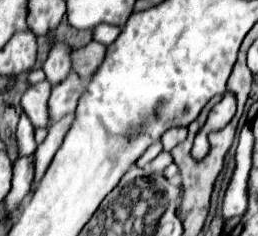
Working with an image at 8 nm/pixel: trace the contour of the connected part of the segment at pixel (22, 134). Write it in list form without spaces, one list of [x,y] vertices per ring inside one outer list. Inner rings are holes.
[[[21,115],[19,127],[17,127],[17,149],[19,149],[19,157],[33,155],[37,149],[37,143],[33,137],[33,125],[29,123],[29,119],[25,115]]]

